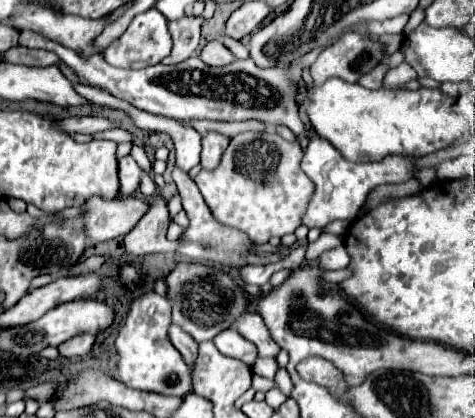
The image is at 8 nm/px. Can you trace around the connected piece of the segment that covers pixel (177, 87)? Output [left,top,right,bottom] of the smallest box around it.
[19,32,325,136]

